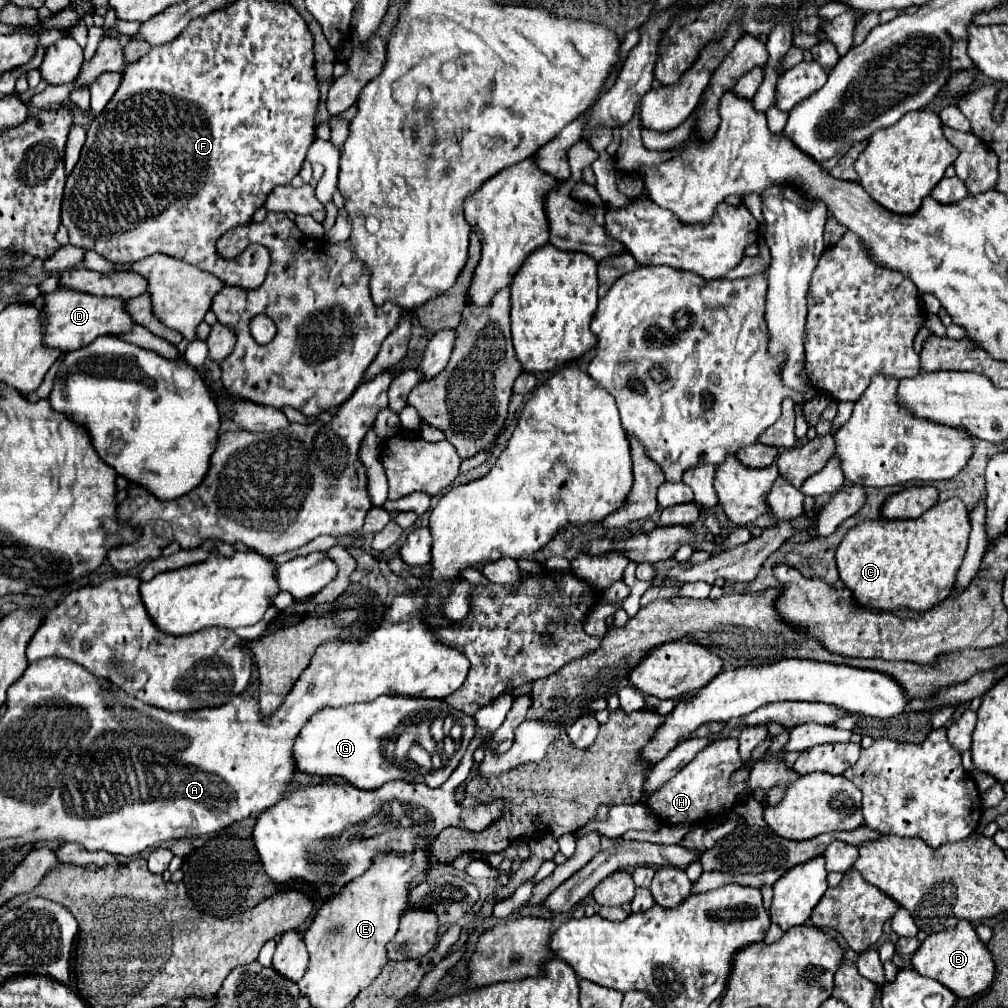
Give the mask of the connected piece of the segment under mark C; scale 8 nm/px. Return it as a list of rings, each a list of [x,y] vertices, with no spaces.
[[[958,499],[936,503],[918,519],[862,521],[858,523],[858,527],[852,527],[844,535],[836,551],[838,573],[844,585],[854,593],[854,599],[864,607],[890,609],[890,611],[906,607],[912,611],[926,611],[950,595],[956,581],[956,571],[960,569],[964,553],[968,549],[968,537],[970,537],[968,509]]]

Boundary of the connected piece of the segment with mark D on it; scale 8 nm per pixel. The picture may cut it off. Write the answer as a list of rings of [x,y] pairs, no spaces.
[[[72,289],[50,293],[44,305],[48,317],[44,345],[56,347],[60,351],[76,351],[92,343],[98,335],[126,333],[126,329],[134,327],[134,321],[130,321],[130,313],[126,313],[122,305],[126,305],[126,301],[116,297],[98,297],[90,293],[78,293]]]

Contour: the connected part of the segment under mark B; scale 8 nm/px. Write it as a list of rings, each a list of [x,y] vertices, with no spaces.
[[[958,921],[958,925],[944,929],[942,933],[930,933],[912,957],[912,967],[924,975],[946,985],[956,997],[980,995],[994,979],[996,965],[990,951],[978,939],[974,927],[968,921]]]

